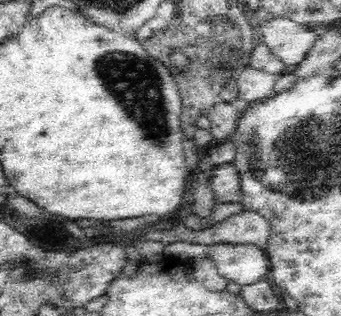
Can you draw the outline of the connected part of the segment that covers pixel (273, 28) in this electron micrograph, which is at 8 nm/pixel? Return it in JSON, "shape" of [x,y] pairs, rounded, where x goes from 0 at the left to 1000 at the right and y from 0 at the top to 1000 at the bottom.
{"shape":[[[804,51],[786,60],[745,57],[757,63],[760,98],[768,98],[768,139],[786,149],[792,171],[830,196],[842,218],[871,212],[915,158],[930,117],[915,82],[874,73],[845,51]]]}

